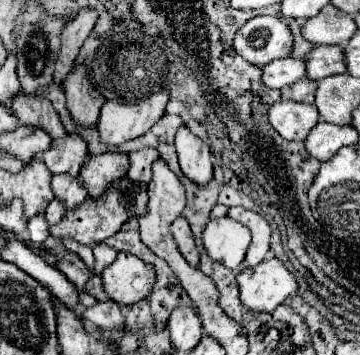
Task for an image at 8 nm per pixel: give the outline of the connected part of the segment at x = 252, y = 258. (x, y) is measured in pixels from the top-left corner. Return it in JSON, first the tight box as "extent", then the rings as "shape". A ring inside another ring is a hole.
{"extent":[228,206,272,268],"shape":[[[240,206],[230,208],[228,216],[232,220],[238,220],[240,224],[244,224],[250,230],[252,242],[250,242],[250,248],[248,248],[248,254],[246,254],[242,266],[244,268],[254,268],[258,262],[262,262],[268,256],[272,230],[270,230],[268,222],[258,212],[252,212],[252,210],[246,210],[246,208],[240,208]]]}

